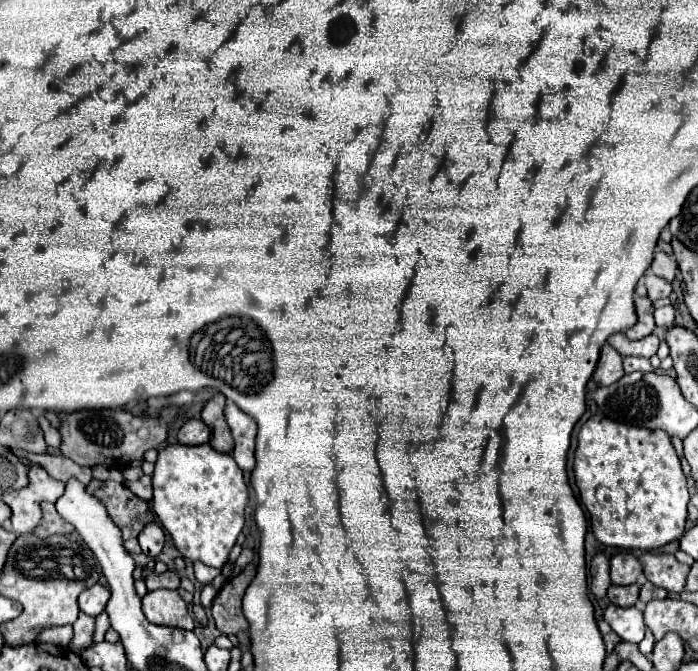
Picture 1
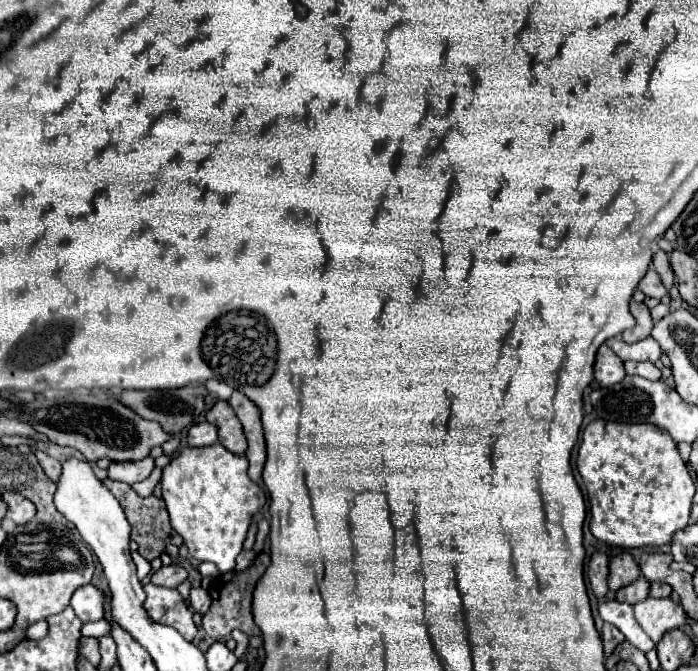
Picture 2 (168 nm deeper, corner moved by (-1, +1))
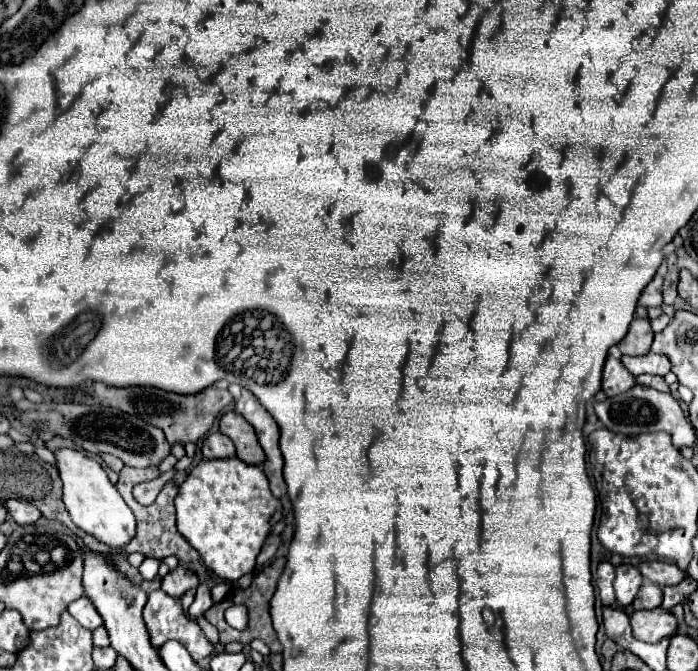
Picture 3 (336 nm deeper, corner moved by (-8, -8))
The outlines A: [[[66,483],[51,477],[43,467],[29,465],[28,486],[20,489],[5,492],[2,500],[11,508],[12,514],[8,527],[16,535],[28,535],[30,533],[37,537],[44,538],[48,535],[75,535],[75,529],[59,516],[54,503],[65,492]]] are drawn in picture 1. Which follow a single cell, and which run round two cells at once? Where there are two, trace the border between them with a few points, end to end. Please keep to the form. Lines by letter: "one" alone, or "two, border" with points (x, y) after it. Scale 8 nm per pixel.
A: two, border (53, 503), (44, 500), (39, 505), (41, 518), (32, 532)

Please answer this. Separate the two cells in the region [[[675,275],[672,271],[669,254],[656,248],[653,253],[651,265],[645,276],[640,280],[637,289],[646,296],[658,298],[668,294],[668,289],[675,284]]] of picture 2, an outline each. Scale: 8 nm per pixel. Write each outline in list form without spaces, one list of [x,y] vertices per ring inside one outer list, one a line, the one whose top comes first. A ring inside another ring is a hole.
[[[656,248],[653,253],[651,265],[653,265],[654,271],[657,272],[657,276],[662,279],[664,287],[670,289],[676,281],[674,272],[672,271],[669,254]]]
[[[649,265],[649,270],[646,271],[645,276],[640,280],[637,289],[641,290],[646,296],[658,298],[658,300],[661,300],[661,298],[669,292],[668,289],[664,287],[662,279],[657,276],[657,272],[654,271],[653,265]]]

